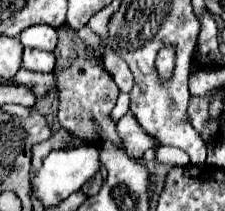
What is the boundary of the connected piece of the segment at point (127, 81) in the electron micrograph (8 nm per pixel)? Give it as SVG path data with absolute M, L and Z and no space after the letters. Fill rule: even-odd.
M105 48L103 64L105 64L105 68L109 70L109 74L113 76L115 84L119 86L119 90L121 90L121 92L129 92L131 86L133 86L133 74L129 72L127 64L125 64L121 58L117 58L117 56L113 54L113 50L109 50L109 48Z

